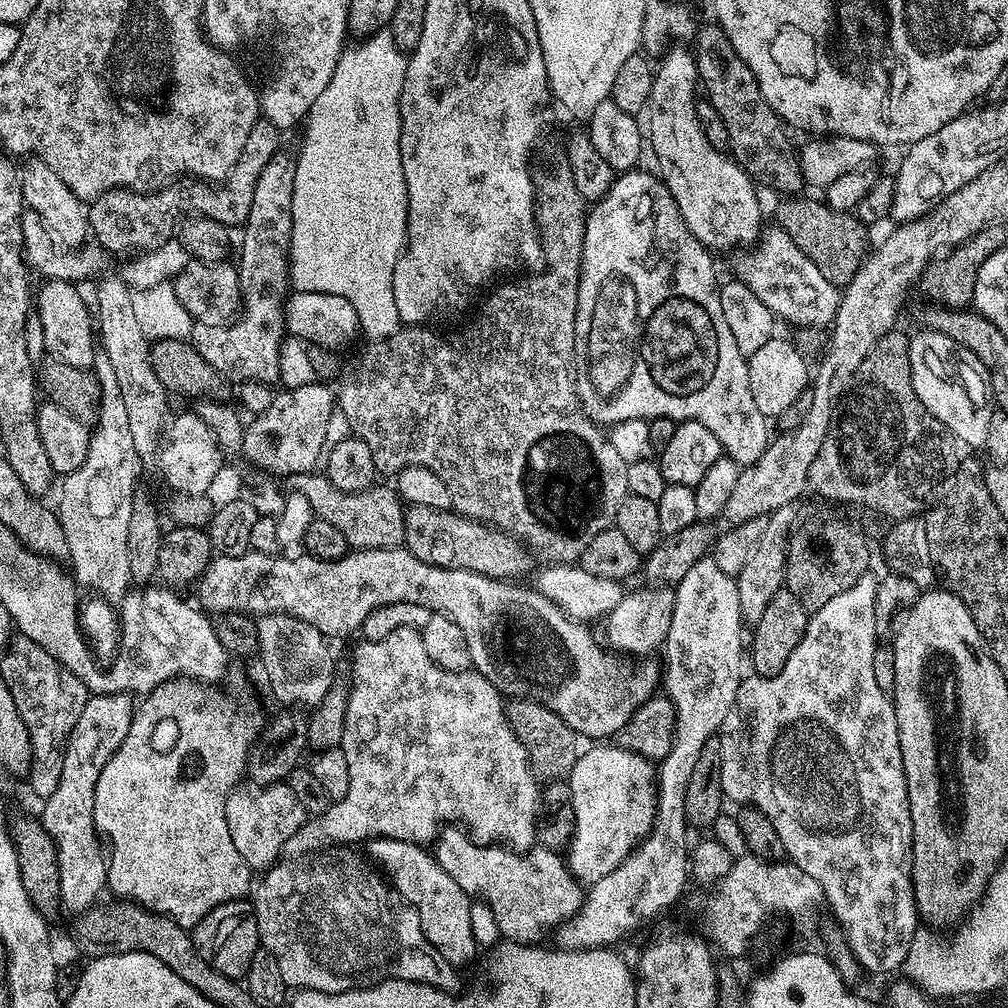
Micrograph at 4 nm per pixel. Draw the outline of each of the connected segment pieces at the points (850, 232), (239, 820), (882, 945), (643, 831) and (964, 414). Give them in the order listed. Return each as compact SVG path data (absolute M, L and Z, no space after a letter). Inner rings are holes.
M784 198L776 208L775 223L786 230L786 234L794 238L794 246L798 246L798 250L802 250L802 254L806 254L806 258L810 258L810 262L814 262L818 270L822 270L822 278L826 278L826 282L843 289L850 278L854 278L870 251L869 225L864 224L851 211L836 212L820 200L800 199L804 198Z
M287 783L266 784L252 791L256 792L241 800L233 799L226 807L226 826L230 826L230 838L249 870L267 870L281 859L286 838L291 838L304 825L306 813Z
M866 574L862 578L858 578L858 582L854 586L850 586L850 590L845 590L844 593L838 594L838 598L833 598L831 602L826 602L826 606L822 606L817 612L811 613L806 626L806 634L802 634L802 642L798 642L798 646L794 646L794 654L790 654L790 658L786 661L786 666L782 666L782 670L778 670L778 674L773 676L757 676L748 674L743 677L738 686L738 694L734 698L734 706L730 706L730 714L726 714L726 718L722 722L719 730L719 738L722 742L722 790L725 797L729 801L732 800L736 806L751 806L762 810L762 814L766 814L770 818L770 822L774 822L774 830L778 834L778 838L782 838L782 846L784 847L784 856L791 863L796 864L803 872L810 874L810 878L814 878L814 882L818 882L818 886L822 886L824 898L827 907L832 907L832 912L836 915L837 920L842 924L842 934L848 942L848 948L860 961L861 969L867 973L870 972L892 972L903 969L906 962L906 954L910 954L910 946L914 942L914 934L917 928L921 927L922 917L917 912L915 902L915 890L912 885L912 830L911 830L911 814L910 814L910 798L908 797L908 786L906 782L906 774L902 764L902 746L898 742L898 718L894 714L894 706L890 699L889 693L882 690L882 686L878 686L878 682L874 679L874 650L878 647L878 635L875 630L875 614L874 600L877 577L872 577L872 574Z
M604 742L592 749L581 751L576 760L576 768L568 776L572 804L576 807L572 843L566 849L566 863L573 876L581 885L591 886L598 883L610 870L618 866L648 837L656 817L656 773L657 765L629 748L621 748L612 742Z
M920 330L917 336L910 339L910 378L914 382L914 394L918 394L918 402L952 431L953 436L961 445L969 444L978 450L984 448L986 430L990 430L990 418L994 408L990 401L993 399L988 371L982 362L966 346L962 346L954 338L946 338L946 334L931 330Z

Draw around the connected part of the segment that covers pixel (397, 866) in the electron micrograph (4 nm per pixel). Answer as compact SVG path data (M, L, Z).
M377 836L367 841L366 848L371 863L387 877L401 898L415 907L420 915L422 930L438 954L442 954L442 958L446 958L446 962L450 962L453 968L464 970L478 953L478 945L474 930L470 927L473 901L462 890L462 886L458 886L458 882L454 882L454 878L450 878L442 866L438 866L435 855L427 847Z

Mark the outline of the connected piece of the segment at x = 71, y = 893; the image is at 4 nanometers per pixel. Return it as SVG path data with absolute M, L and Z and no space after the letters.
M127 692L89 695L64 748L62 778L58 778L54 794L43 801L42 823L54 842L58 858L58 904L71 914L86 912L93 907L97 903L96 895L105 891L108 882L106 848L94 822L94 790L98 786L102 766L110 762L118 746L122 746L126 734L130 734L133 711L134 700Z

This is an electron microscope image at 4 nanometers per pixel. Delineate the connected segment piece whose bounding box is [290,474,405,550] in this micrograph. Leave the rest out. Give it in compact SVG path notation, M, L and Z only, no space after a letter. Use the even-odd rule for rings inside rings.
M323 474L294 476L290 484L291 491L301 492L308 499L319 519L330 522L330 526L338 526L338 530L346 534L346 542L353 549L399 548L403 545L405 505L391 487L373 486L365 492L343 492Z

